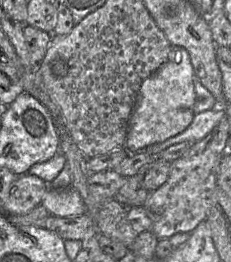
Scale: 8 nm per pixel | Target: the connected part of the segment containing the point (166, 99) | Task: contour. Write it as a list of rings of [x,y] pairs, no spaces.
[[[171,45],[167,60],[142,82],[137,93],[124,147],[129,153],[145,152],[144,148],[163,142],[189,126],[195,115],[193,75],[194,70],[187,50]]]

